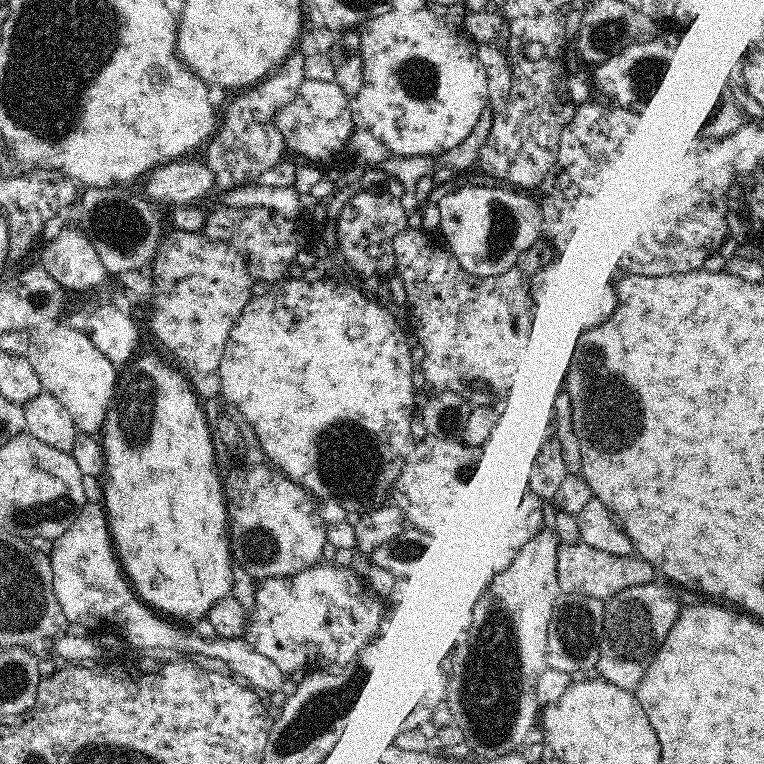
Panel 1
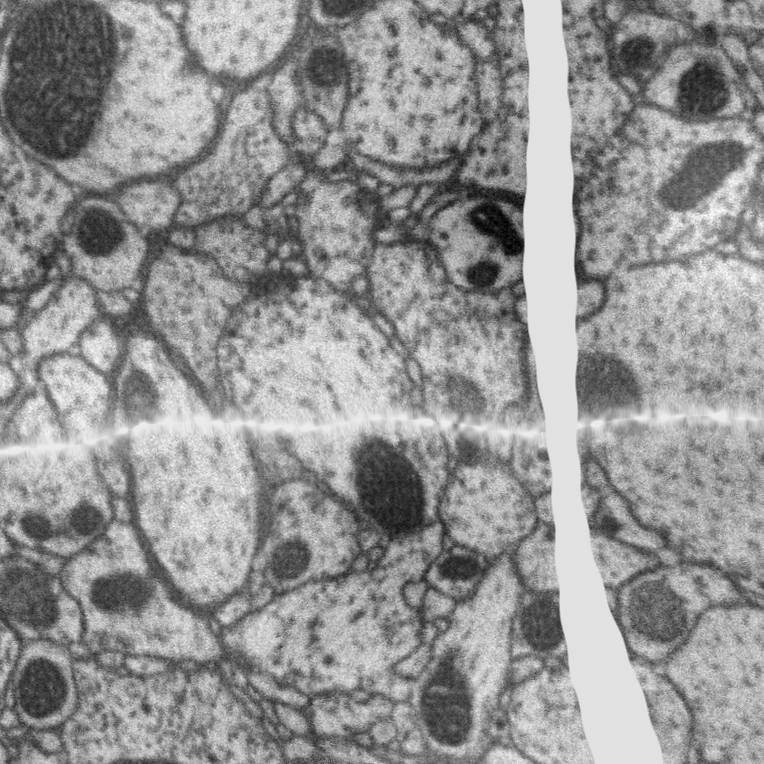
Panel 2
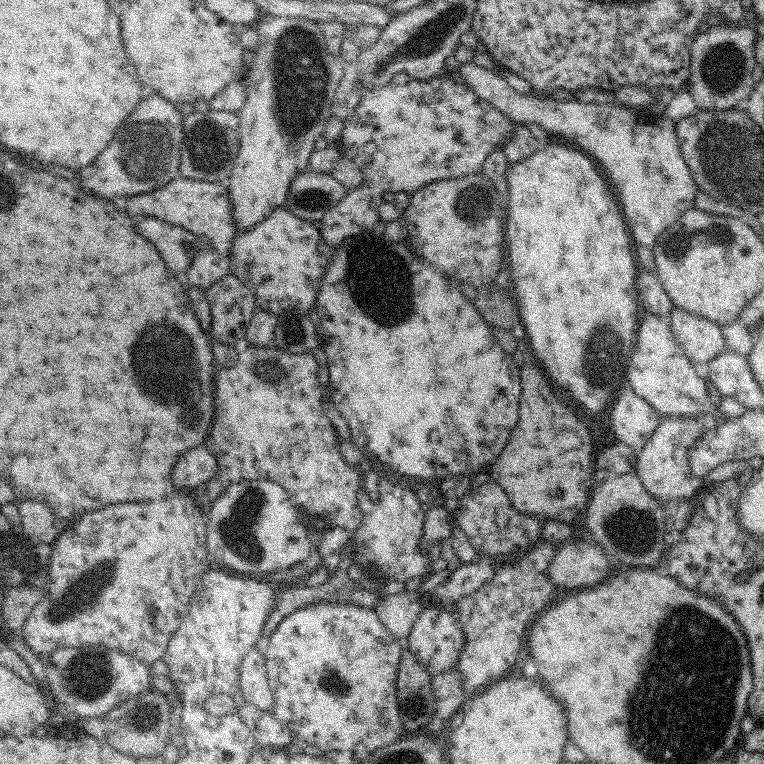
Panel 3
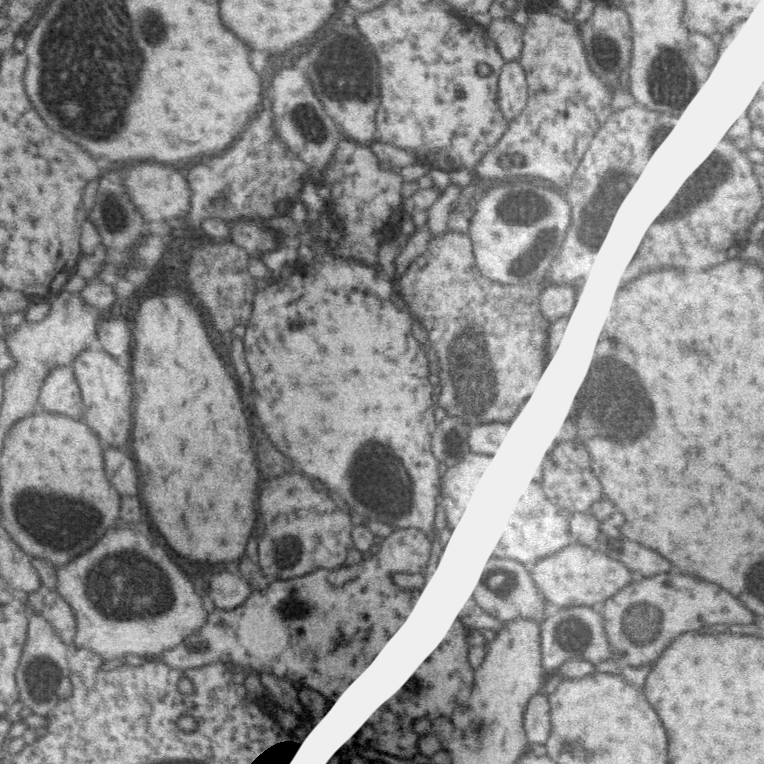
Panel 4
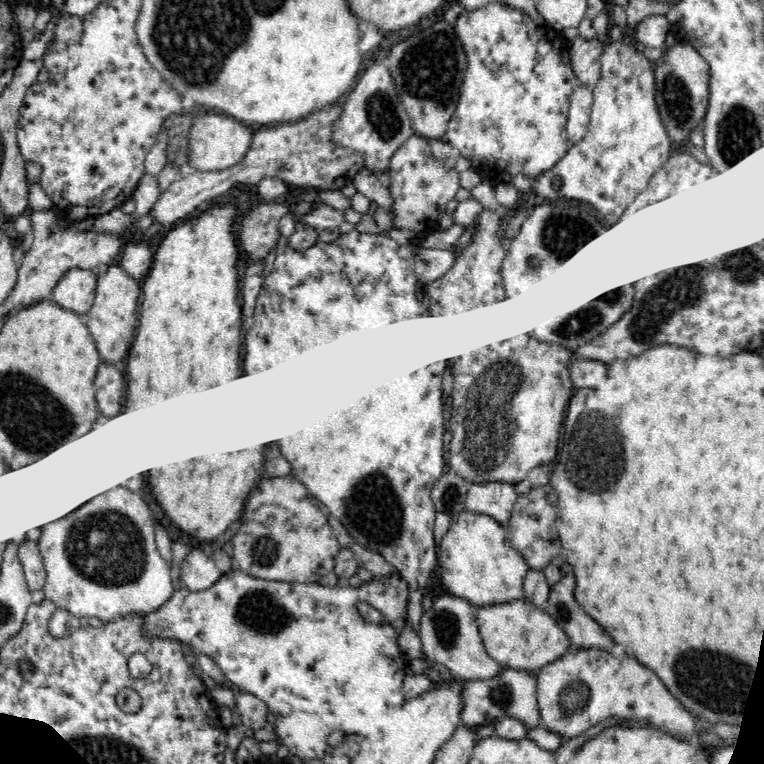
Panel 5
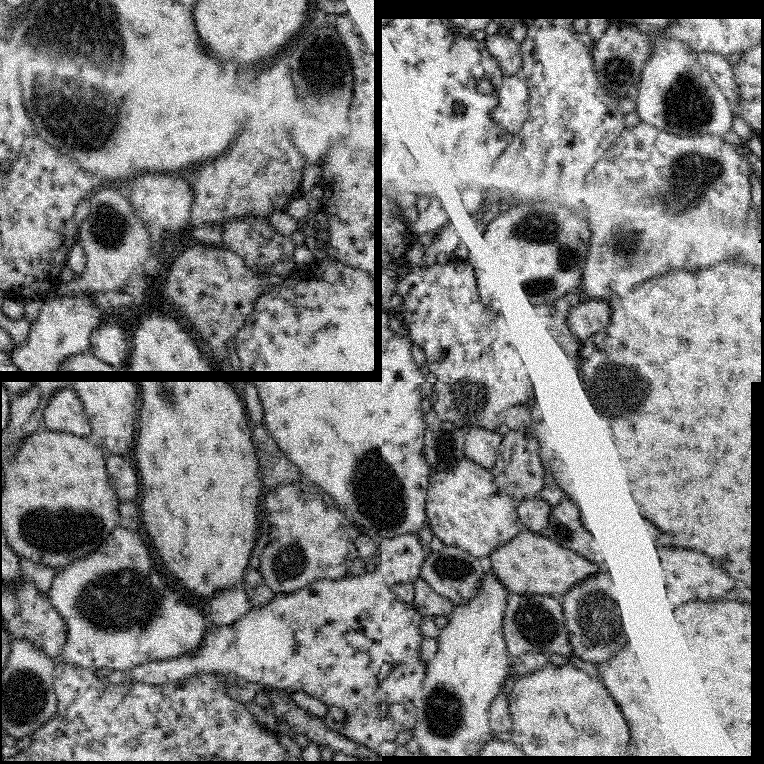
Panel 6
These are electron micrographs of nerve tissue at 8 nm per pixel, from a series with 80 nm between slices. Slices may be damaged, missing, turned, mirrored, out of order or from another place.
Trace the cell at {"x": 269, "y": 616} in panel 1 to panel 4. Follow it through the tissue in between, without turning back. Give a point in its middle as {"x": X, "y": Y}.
{"x": 327, "y": 630}

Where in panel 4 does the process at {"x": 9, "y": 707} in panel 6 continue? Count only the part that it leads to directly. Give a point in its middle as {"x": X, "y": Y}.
{"x": 44, "y": 679}

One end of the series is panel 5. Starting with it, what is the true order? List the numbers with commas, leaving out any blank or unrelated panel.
5, 4, 6, 2, 3, 1

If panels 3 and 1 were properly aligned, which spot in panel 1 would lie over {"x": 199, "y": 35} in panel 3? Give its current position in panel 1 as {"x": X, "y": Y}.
{"x": 589, "y": 747}

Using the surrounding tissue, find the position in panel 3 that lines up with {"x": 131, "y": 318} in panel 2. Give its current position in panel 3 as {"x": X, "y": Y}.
{"x": 603, "y": 447}

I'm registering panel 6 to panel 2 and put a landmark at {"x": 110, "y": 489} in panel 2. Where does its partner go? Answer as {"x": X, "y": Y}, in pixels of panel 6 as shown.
{"x": 111, "y": 491}

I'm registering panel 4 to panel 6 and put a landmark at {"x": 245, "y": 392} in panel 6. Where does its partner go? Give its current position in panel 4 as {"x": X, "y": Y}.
{"x": 236, "y": 384}

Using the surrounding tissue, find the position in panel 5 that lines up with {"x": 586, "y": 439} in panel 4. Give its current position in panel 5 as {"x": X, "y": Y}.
{"x": 554, "y": 486}

